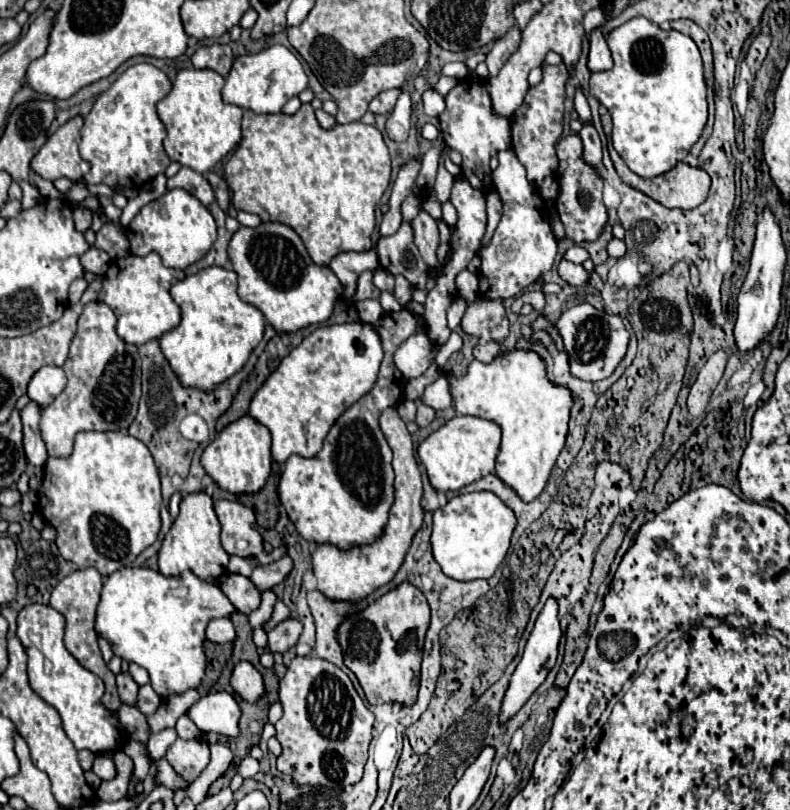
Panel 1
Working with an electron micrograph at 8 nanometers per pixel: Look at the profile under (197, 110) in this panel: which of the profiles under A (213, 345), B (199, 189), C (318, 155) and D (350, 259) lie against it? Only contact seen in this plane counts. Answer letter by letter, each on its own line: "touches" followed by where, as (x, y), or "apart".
A: apart
B: touches (193, 169)
C: touches (240, 129)
D: apart

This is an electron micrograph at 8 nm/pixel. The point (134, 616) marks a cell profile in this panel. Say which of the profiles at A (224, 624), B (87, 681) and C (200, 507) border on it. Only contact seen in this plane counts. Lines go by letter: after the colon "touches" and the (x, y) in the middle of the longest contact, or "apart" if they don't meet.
A: touches (209, 622)
B: apart
C: touches (191, 572)

